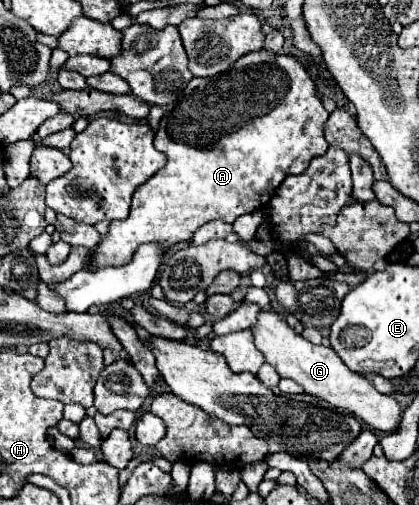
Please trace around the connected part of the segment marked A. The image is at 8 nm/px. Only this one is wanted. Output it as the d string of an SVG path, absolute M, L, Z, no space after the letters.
M258 50L242 56L230 70L218 76L192 78L182 96L164 108L156 132L154 146L166 154L166 166L134 192L130 216L110 224L110 232L102 236L102 242L96 246L90 268L126 264L142 244L160 242L164 248L170 248L178 242L188 242L194 232L210 220L232 224L242 214L266 208L270 194L274 194L274 188L278 188L286 176L302 174L310 160L326 150L326 120L328 112L322 106L316 84L306 68L290 54Z

